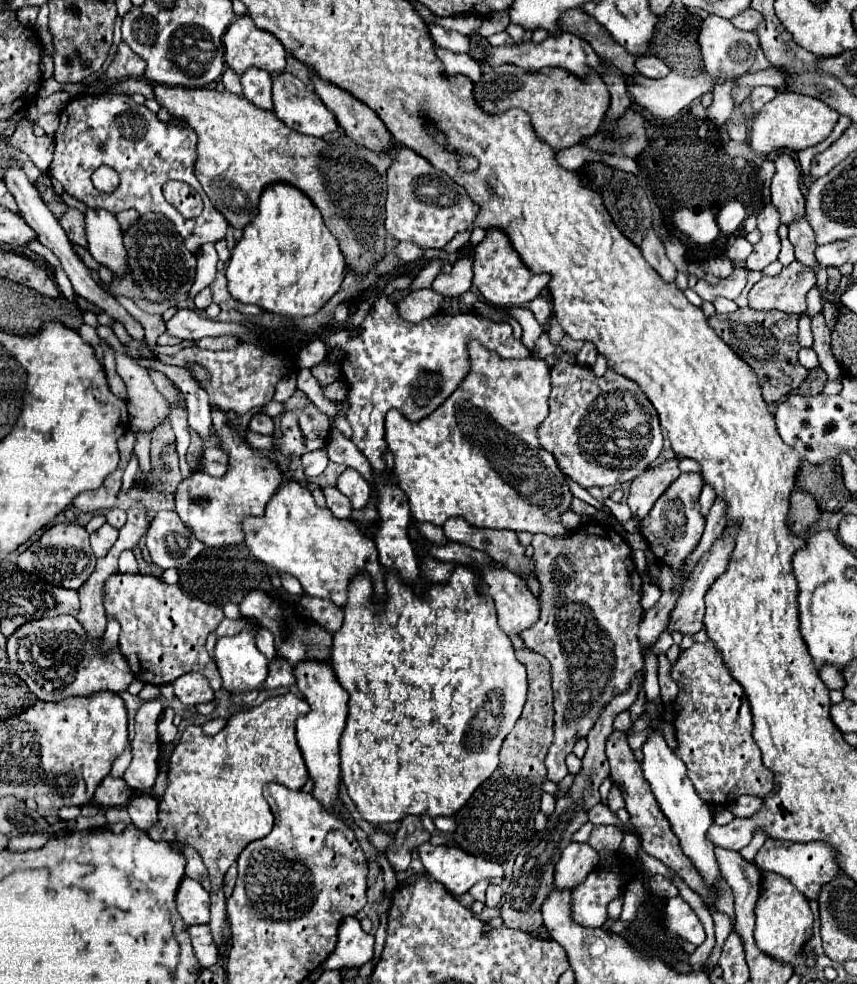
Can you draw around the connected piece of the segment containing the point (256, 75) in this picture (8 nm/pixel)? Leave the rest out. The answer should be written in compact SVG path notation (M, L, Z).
M252 66L250 70L246 70L242 74L240 80L242 80L242 92L244 92L246 100L250 100L258 108L272 110L272 102L270 102L272 78L266 70Z

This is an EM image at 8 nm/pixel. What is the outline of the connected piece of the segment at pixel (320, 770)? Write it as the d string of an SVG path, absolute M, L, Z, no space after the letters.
M302 660L294 666L296 686L310 704L310 712L296 720L296 738L304 754L310 778L314 780L314 796L324 802L326 808L340 806L338 782L340 782L340 748L338 740L348 716L348 692L336 680L330 660Z

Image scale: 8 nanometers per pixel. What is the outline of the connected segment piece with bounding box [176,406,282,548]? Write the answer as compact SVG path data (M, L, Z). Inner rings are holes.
M212 408L212 428L220 440L220 450L228 454L228 470L224 476L208 476L202 470L192 472L190 478L184 478L176 490L176 512L190 526L200 542L206 546L232 546L242 542L240 520L246 514L262 516L264 506L274 496L274 492L282 484L280 466L264 456L258 448L250 446L242 432L234 428L234 422L228 418L228 412L220 408Z

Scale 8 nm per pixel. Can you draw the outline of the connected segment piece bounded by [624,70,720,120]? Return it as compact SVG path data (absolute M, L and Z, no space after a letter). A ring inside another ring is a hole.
M702 70L700 74L696 76L684 76L684 74L676 74L676 72L670 72L668 76L660 78L660 80L652 80L652 78L646 78L646 76L640 76L640 74L634 74L634 76L624 76L626 78L626 84L628 84L628 92L630 96L634 98L634 102L638 102L640 106L644 106L654 118L658 120L668 120L668 118L674 118L678 112L682 112L688 104L692 104L696 98L700 98L704 92L712 92L718 84L718 76L712 76L708 74L706 70Z

